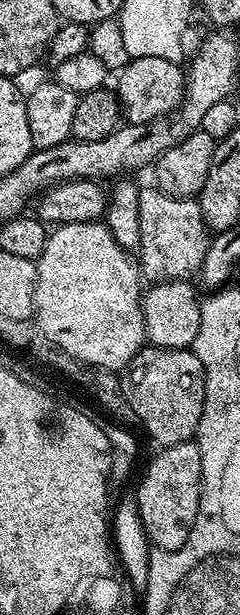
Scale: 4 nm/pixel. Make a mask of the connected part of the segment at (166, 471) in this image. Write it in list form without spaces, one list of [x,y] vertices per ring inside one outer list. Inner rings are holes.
[[[189,440],[160,448],[158,452],[148,463],[139,481],[139,490],[134,490],[133,496],[150,544],[155,549],[177,551],[181,543],[189,539],[189,531],[193,531],[193,523],[197,519],[203,490],[201,451],[194,440]]]

